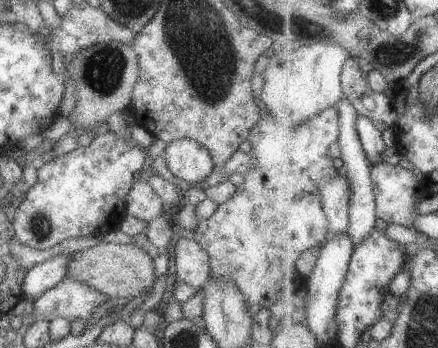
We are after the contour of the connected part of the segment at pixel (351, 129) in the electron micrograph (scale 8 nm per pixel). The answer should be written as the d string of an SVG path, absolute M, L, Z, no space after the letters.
M345 98L340 100L335 105L340 110L340 139L339 144L343 153L343 161L345 163L345 171L350 176L350 184L352 184L352 190L354 190L354 196L352 196L351 207L351 222L348 232L350 236L354 238L356 242L356 248L368 240L368 236L372 234L372 230L376 228L376 222L378 222L378 194L376 193L375 180L373 178L373 166L372 160L368 157L364 144L362 143L361 136L359 134L357 123L360 119L360 114L356 109L356 106L352 102Z

